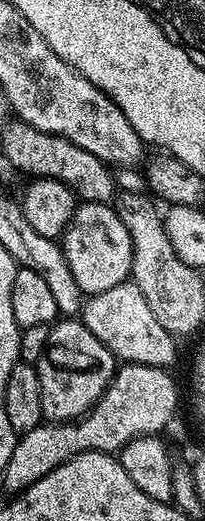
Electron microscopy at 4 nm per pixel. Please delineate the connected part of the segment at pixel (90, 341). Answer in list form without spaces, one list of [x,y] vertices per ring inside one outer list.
[[[66,318],[50,328],[46,349],[36,367],[40,378],[43,417],[50,422],[69,422],[86,415],[102,397],[116,371],[116,359],[87,330],[81,319]]]

